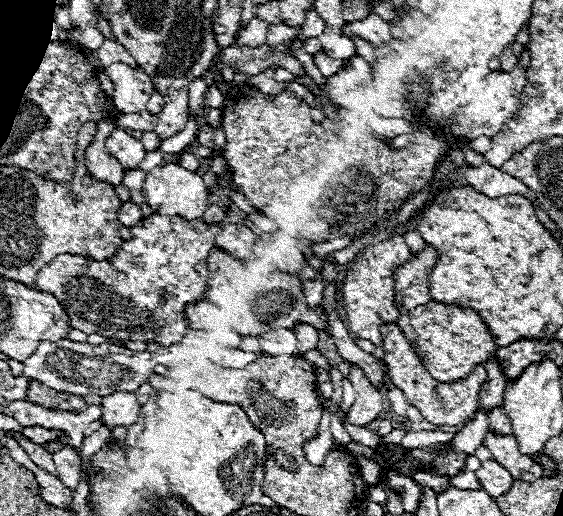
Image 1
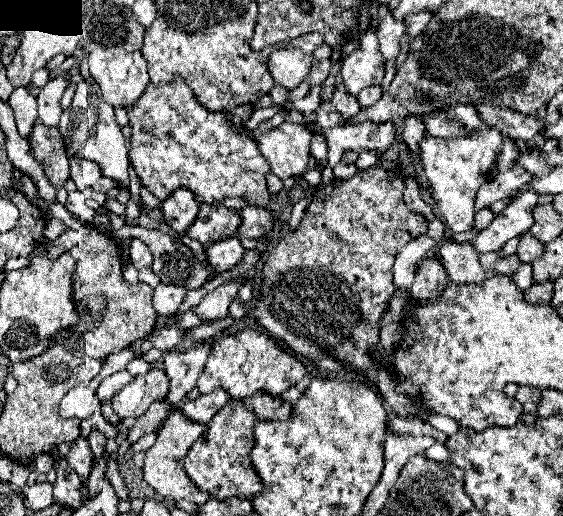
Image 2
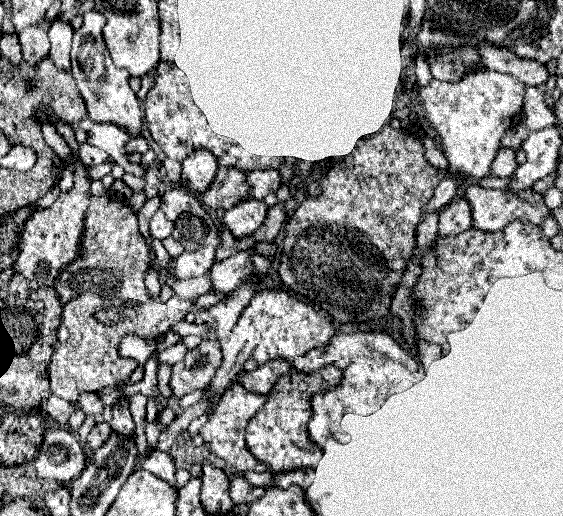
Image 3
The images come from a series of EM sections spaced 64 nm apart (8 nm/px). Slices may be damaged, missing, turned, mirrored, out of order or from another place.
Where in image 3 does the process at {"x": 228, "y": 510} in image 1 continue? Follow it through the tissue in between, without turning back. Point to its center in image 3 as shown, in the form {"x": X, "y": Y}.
{"x": 51, "y": 238}

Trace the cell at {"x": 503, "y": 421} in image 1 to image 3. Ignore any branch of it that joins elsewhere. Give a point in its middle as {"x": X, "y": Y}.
{"x": 242, "y": 491}

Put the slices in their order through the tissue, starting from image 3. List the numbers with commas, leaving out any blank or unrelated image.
3, 2, 1

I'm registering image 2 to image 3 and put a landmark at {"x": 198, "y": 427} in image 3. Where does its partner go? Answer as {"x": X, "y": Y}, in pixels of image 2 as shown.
{"x": 139, "y": 453}

